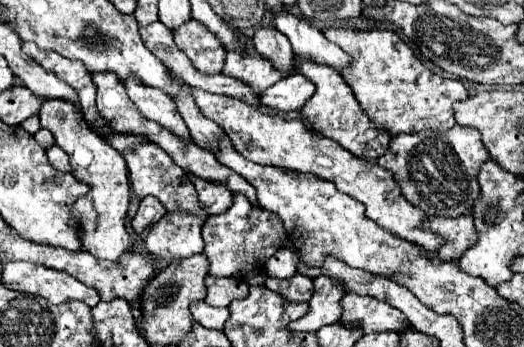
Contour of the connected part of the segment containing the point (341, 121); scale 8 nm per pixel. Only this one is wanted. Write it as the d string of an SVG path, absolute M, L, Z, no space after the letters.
M308 61L302 63L298 71L316 85L314 97L302 107L304 117L308 117L316 129L320 129L326 137L334 137L334 141L338 141L338 145L342 145L346 151L368 161L374 161L388 151L390 133L386 133L386 129L378 129L378 125L366 117L366 111L358 105L352 89L346 85L346 81L342 81L342 75L336 69Z

